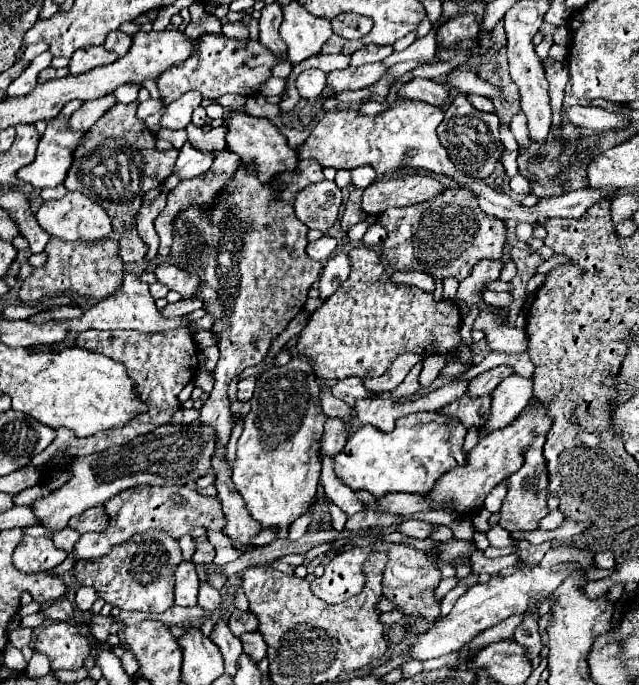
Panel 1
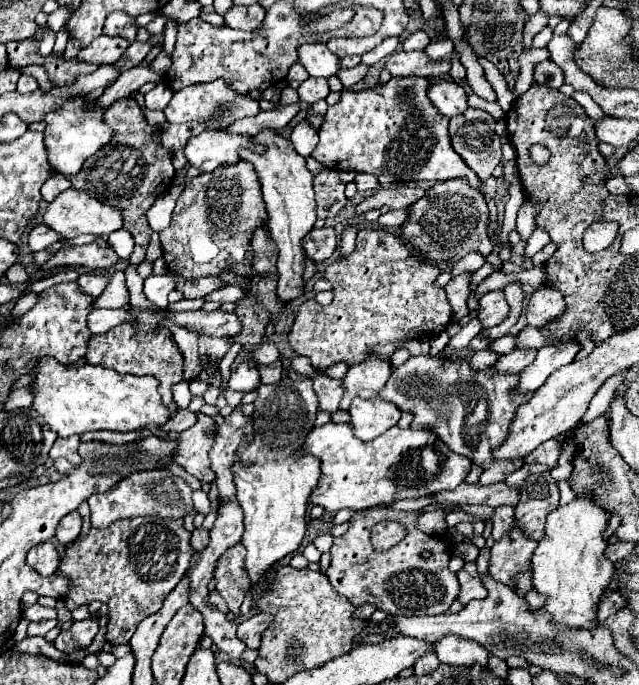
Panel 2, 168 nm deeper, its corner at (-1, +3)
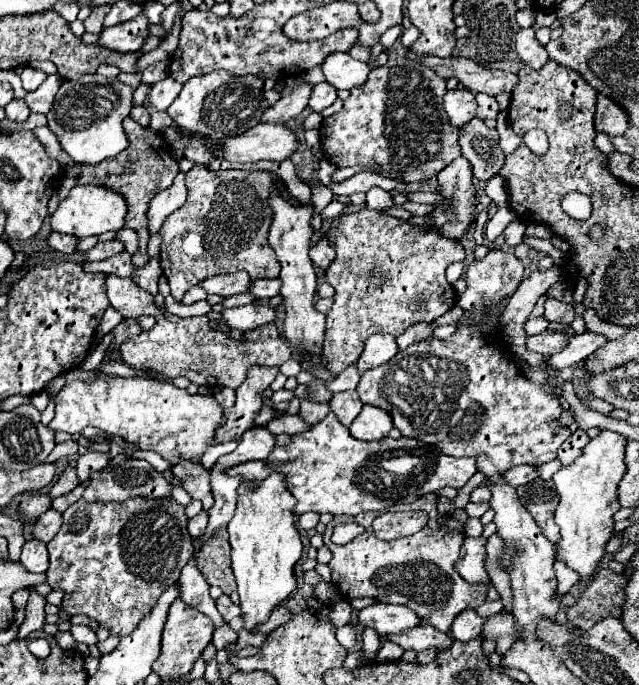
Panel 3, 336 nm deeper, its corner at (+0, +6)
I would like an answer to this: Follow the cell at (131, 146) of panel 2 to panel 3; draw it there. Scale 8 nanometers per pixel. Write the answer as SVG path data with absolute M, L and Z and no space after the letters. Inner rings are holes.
M127 117L125 121L125 131L127 131L127 137L129 137L129 147L113 157L113 159L105 159L101 163L97 163L93 169L95 169L95 175L89 173L89 165L83 165L81 169L81 175L77 179L79 185L85 185L85 183L93 183L93 185L107 185L109 189L115 189L119 191L125 201L127 201L127 223L125 227L133 229L139 237L139 251L133 255L133 265L141 267L149 261L149 255L147 255L147 241L149 241L149 229L147 229L147 207L149 207L149 201L163 189L171 187L173 185L173 179L175 175L179 173L179 163L175 163L169 155L169 147L167 143L159 137L159 133L151 131L151 129L145 129L141 127L139 123L135 123L131 117Z

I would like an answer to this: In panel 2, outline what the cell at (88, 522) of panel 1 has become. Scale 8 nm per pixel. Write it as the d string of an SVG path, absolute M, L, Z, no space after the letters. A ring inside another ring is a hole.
M70 512L60 520L60 526L56 530L56 538L64 544L70 544L76 540L80 530L82 530L82 516L78 512Z

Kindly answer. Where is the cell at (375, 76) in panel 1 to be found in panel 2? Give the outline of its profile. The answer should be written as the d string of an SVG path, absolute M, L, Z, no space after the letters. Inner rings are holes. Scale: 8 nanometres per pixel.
M394 52L386 58L384 68L390 76L424 76L440 78L450 72L450 60L430 60L424 52Z

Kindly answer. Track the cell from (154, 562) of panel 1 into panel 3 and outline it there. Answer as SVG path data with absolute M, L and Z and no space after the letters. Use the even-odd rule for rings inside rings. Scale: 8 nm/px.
M131 497L123 503L87 503L79 499L63 513L63 525L47 543L47 549L51 557L47 583L65 593L61 607L69 615L87 615L95 619L99 625L109 627L111 635L125 637L139 625L143 615L149 613L159 595L179 581L181 569L193 555L193 539L187 533L185 507L171 497Z

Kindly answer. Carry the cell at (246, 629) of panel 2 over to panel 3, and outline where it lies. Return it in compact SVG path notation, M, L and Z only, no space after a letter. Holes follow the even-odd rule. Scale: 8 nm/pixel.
M281 605L279 609L275 609L275 611L271 613L269 621L267 621L267 623L263 623L263 625L257 629L257 633L271 633L271 631L275 631L277 627L281 627L281 625L289 623L289 619L291 619L289 609L287 609L285 605Z

